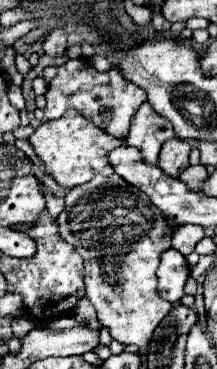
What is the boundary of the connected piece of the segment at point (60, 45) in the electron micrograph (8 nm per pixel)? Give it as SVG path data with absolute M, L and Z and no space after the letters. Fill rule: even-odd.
M53 29L43 41L43 51L47 55L63 55L65 49L67 49L67 33L63 29Z

